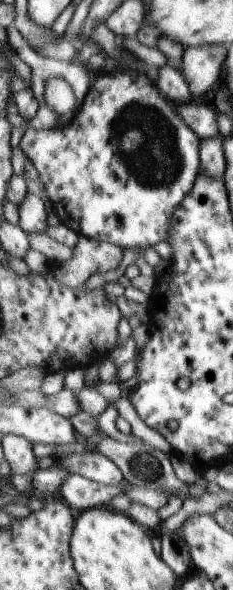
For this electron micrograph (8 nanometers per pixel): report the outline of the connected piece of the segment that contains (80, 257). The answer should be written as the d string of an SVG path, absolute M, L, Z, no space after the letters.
M79 236L74 246L74 259L61 265L53 265L55 278L72 289L81 288L96 273L110 272L120 266L124 258L116 244Z

